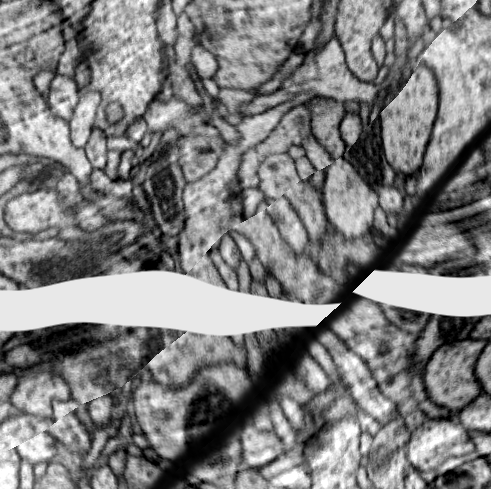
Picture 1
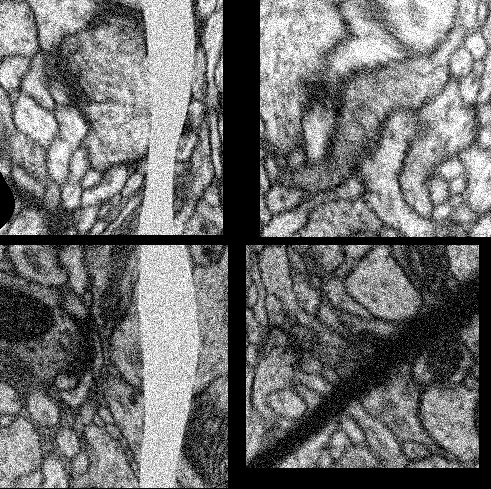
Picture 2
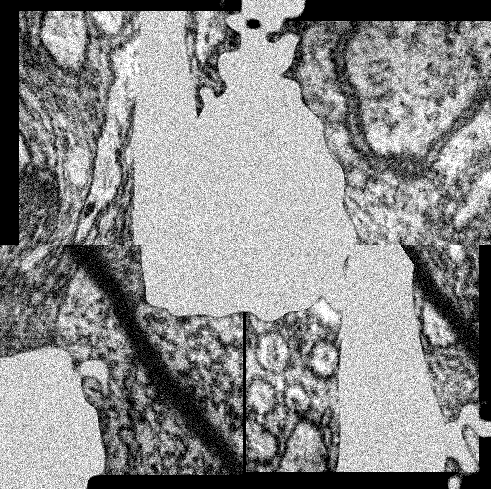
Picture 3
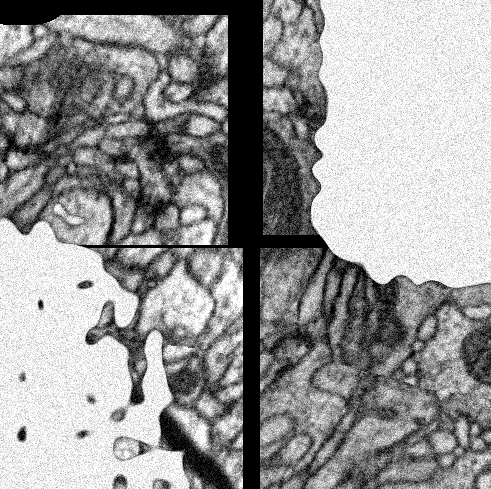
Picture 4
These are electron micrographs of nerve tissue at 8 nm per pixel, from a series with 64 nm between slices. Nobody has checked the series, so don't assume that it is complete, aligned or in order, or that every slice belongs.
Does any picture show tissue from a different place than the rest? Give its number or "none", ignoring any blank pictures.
3

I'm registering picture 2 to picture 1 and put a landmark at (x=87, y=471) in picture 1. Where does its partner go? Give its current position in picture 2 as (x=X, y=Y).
(x=52, y=429)

